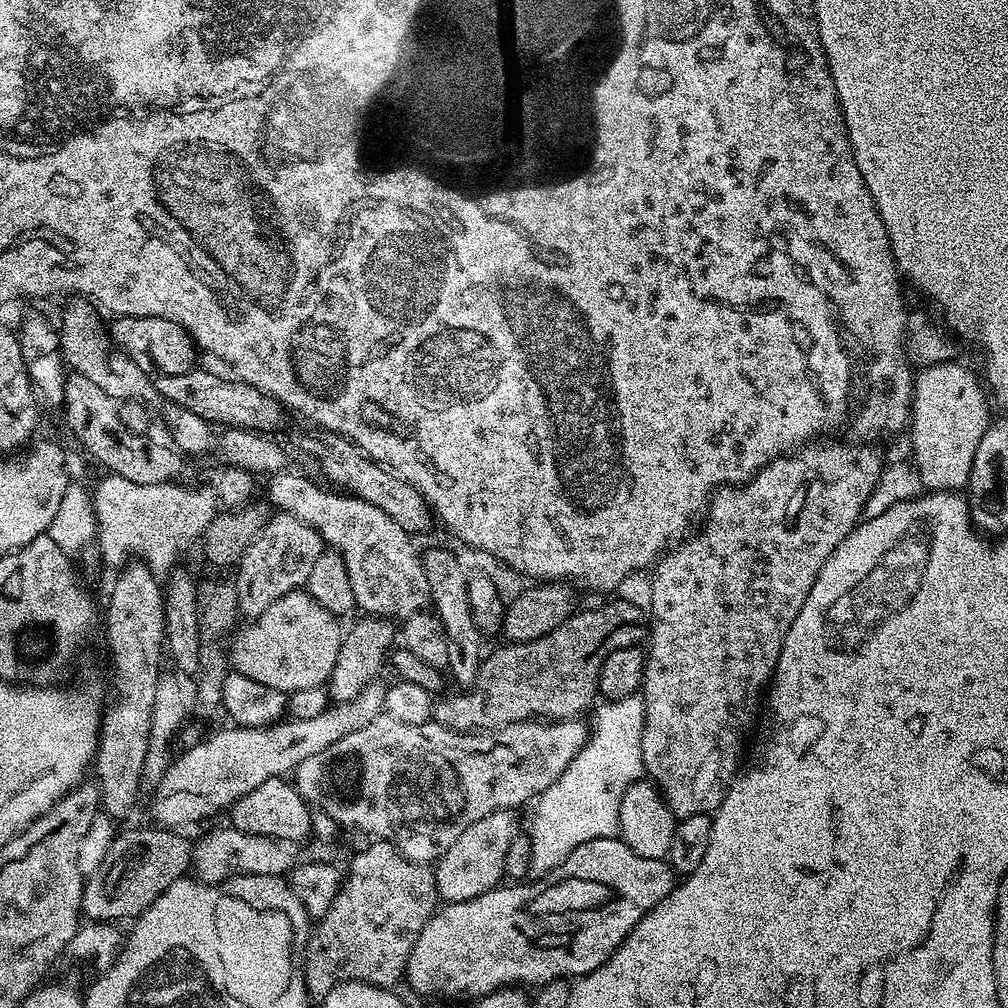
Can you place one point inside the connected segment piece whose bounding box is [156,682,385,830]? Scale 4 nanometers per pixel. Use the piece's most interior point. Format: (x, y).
(217, 771)

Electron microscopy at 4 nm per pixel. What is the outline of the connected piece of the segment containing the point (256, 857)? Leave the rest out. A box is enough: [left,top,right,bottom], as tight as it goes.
[194,826,294,882]

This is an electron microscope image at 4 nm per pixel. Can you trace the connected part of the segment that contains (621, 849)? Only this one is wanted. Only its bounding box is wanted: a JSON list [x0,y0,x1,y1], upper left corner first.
[406,836,678,1002]

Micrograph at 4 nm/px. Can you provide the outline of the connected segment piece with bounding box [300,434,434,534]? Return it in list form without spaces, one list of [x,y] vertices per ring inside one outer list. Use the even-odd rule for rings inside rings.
[[[332,434],[327,438],[329,440],[304,436],[300,440],[300,448],[304,452],[309,452],[320,463],[321,470],[328,479],[338,484],[337,487],[348,491],[359,500],[370,502],[370,506],[378,506],[378,510],[386,510],[386,514],[390,514],[390,518],[394,518],[394,522],[398,522],[398,526],[402,526],[402,530],[410,534],[431,530],[432,518],[434,519],[433,509],[416,487],[366,455],[357,444],[352,443],[345,436]]]

